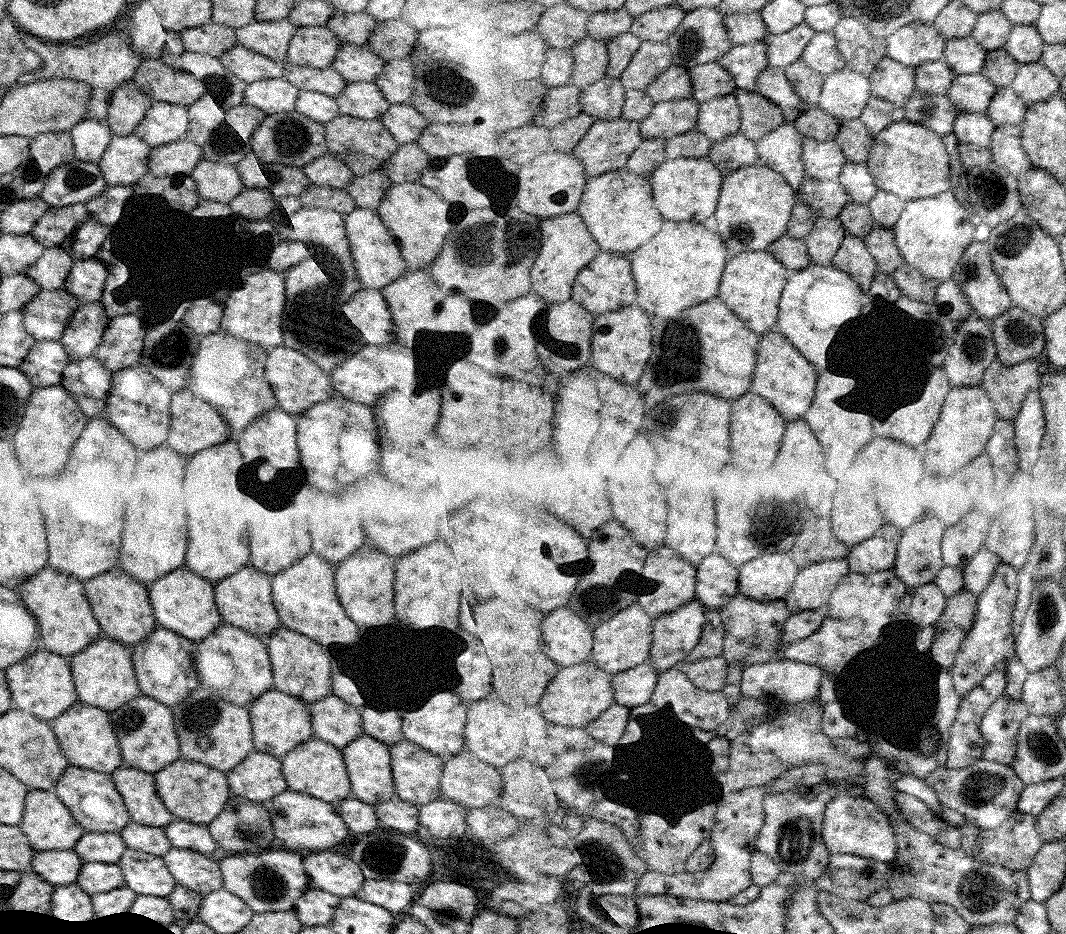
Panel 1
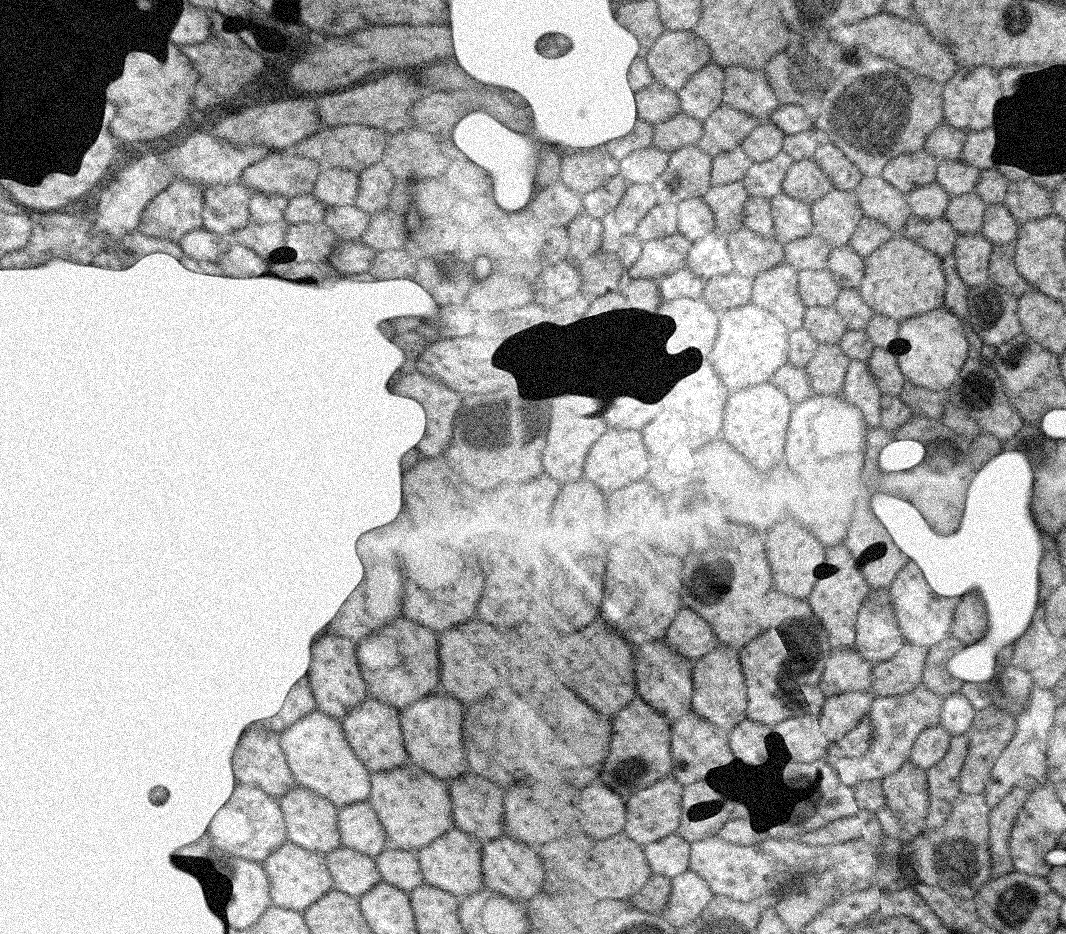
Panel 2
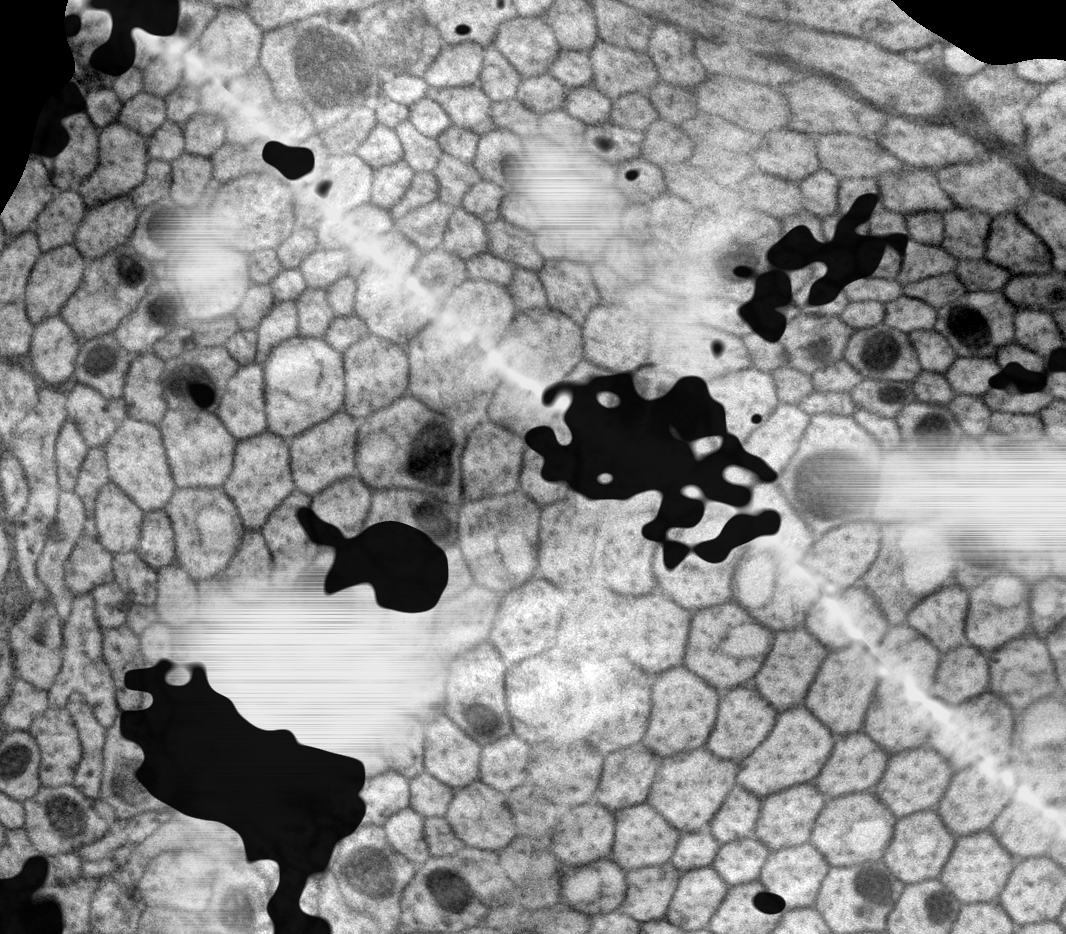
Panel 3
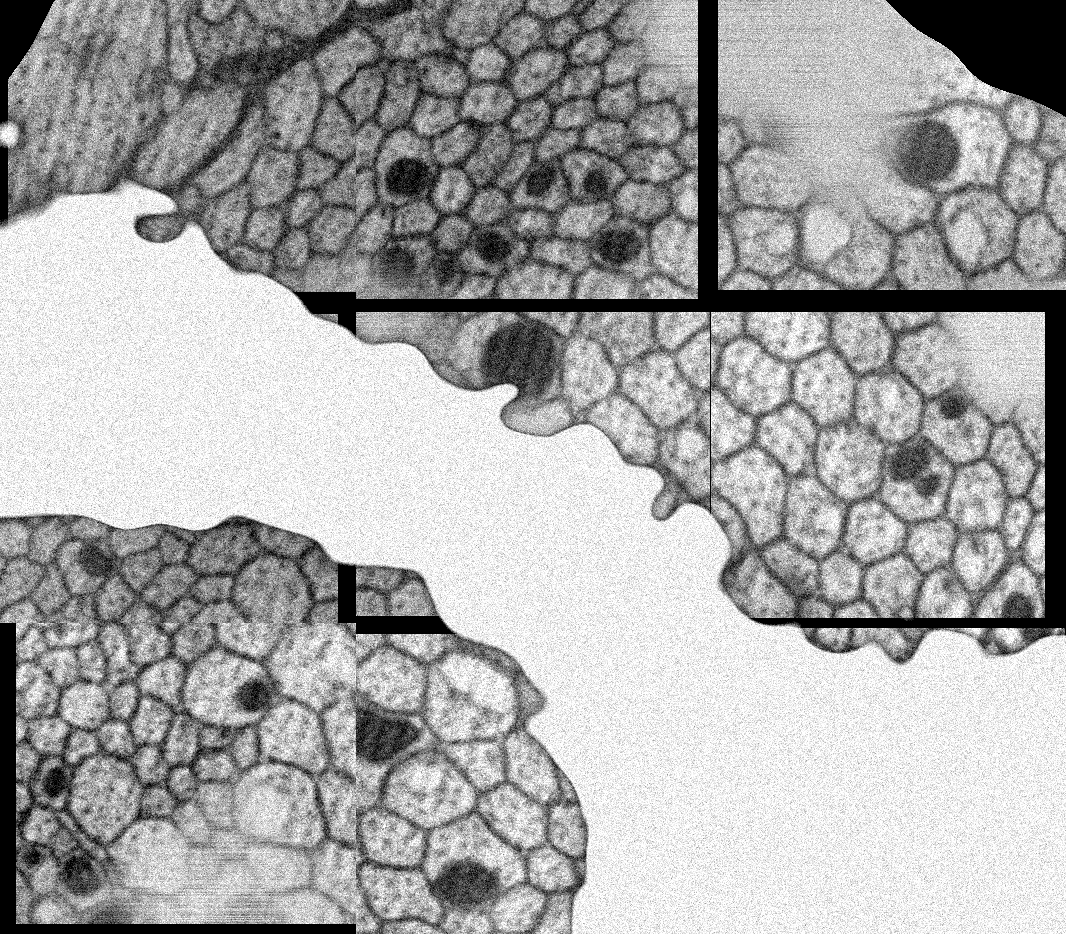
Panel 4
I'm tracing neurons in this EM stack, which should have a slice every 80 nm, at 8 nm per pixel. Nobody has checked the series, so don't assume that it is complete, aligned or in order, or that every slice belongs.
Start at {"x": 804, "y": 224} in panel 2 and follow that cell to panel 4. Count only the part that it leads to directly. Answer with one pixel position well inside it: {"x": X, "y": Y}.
{"x": 92, "y": 669}

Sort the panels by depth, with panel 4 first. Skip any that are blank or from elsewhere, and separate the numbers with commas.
4, 1, 3, 2

